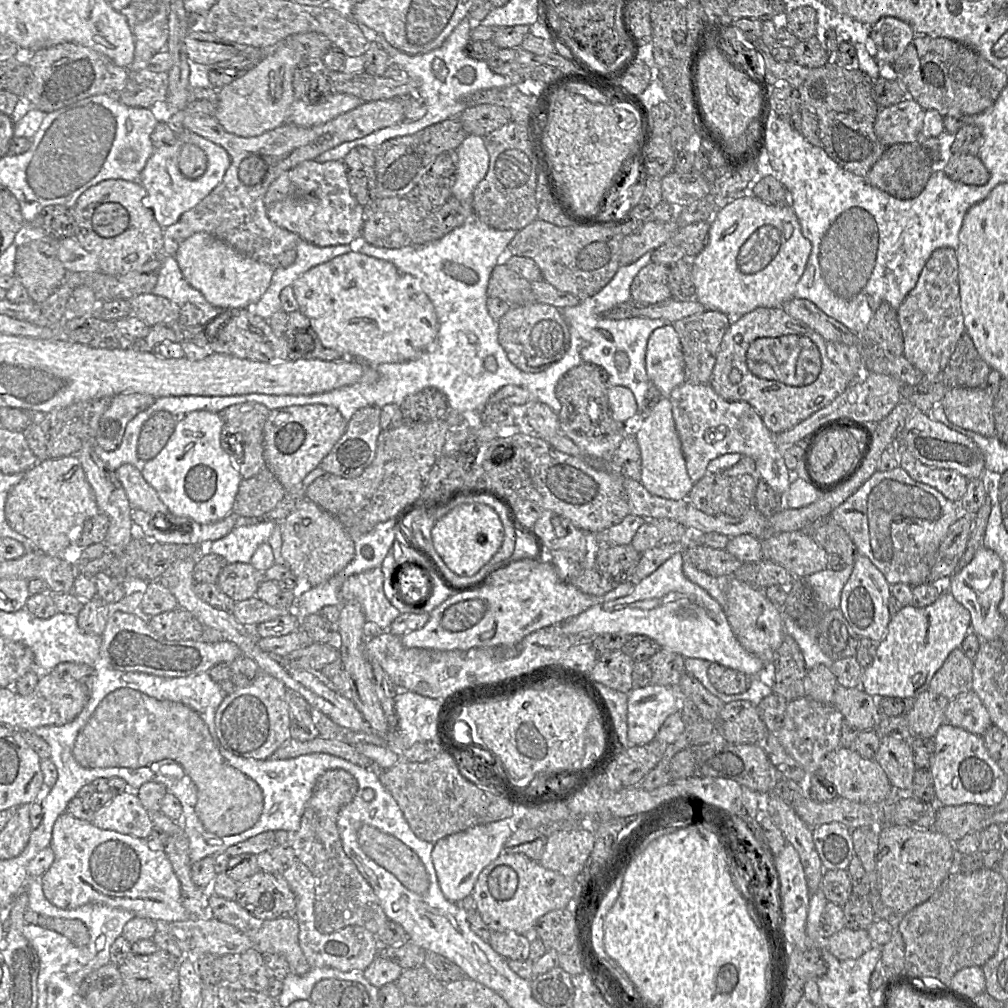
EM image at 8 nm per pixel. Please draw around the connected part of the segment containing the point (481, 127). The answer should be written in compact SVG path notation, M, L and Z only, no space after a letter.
M481 104L467 107L458 119L467 134L485 137L512 121L512 116L508 108L504 106Z

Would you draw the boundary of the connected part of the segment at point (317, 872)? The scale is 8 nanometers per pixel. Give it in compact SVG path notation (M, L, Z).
M343 769L324 772L316 781L312 795L307 801L299 830L292 834L290 844L297 860L302 862L315 878L315 926L323 934L334 933L347 926L360 926L378 935L389 920L372 887L362 876L354 862L346 855L338 832L340 811L350 803L358 791L356 778Z

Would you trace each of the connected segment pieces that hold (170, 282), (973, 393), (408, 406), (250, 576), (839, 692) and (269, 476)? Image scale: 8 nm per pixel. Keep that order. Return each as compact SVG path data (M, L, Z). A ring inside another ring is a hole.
M161 253L161 258L158 280L152 290L154 295L168 299L177 308L185 303L192 303L201 308L212 306L200 291L185 280L174 256Z
M984 388L948 389L942 399L947 419L982 436L995 436L994 396Z
M425 387L399 404L403 425L416 425L445 418L450 411L446 395L437 388Z
M235 562L223 567L216 584L232 600L240 602L254 597L263 580L264 574L251 563Z
M836 683L832 705L842 714L844 720L859 732L876 730L882 718L876 699L860 687L846 688Z
M264 467L255 476L241 481L232 512L241 518L261 518L273 510L286 493L277 477Z

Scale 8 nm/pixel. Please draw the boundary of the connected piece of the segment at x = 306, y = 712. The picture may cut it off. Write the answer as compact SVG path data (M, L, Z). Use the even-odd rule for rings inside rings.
M287 690L286 702L289 714L291 739L306 742L320 737L312 719L312 708L299 694Z

